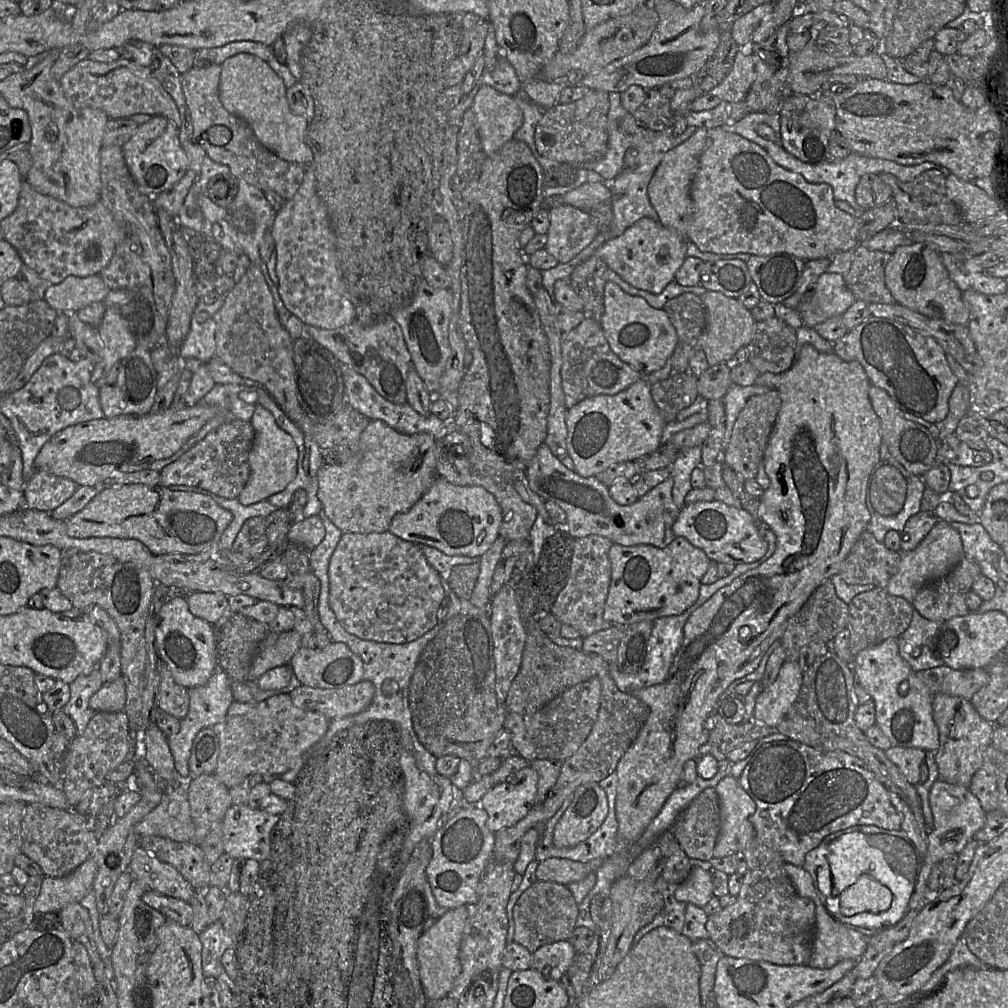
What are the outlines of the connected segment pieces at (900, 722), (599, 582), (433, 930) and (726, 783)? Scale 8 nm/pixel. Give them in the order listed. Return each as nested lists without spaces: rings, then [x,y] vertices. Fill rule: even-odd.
[[[888,638],[876,646],[860,651],[853,657],[851,666],[857,683],[871,695],[872,701],[875,703],[876,724],[889,738],[893,746],[920,748],[924,751],[929,750],[932,752],[936,752],[939,749],[939,729],[933,719],[934,695],[899,654],[897,638]],[[903,681],[909,683],[909,692],[904,696],[898,692],[898,687]]]
[[[600,535],[576,538],[570,578],[550,611],[559,622],[577,630],[583,639],[612,626],[603,618],[611,580],[609,550],[612,544],[612,541]]]
[[[466,906],[448,910],[419,940],[417,956],[420,980],[429,1000],[439,1000],[452,993],[455,981],[461,973],[459,949],[467,918]]]
[[[727,775],[715,787],[720,802],[721,828],[713,858],[741,853],[755,837],[750,821],[756,803],[741,787],[738,779]]]

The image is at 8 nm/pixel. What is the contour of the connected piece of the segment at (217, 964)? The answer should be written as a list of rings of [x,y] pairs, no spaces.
[[[219,920],[210,924],[200,935],[202,943],[202,971],[206,978],[218,976],[224,971],[222,956],[230,947],[236,947],[238,939],[228,934]]]

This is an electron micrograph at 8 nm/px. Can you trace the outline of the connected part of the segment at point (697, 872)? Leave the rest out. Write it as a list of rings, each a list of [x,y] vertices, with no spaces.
[[[694,866],[688,878],[677,888],[675,897],[680,902],[704,908],[714,897],[711,873]]]

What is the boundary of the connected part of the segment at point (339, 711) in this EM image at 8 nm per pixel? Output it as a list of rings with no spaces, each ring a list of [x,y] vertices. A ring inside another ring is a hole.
[[[362,680],[359,683],[336,689],[320,689],[301,685],[289,693],[295,706],[323,714],[329,720],[358,714],[369,707],[375,694],[372,682]]]

